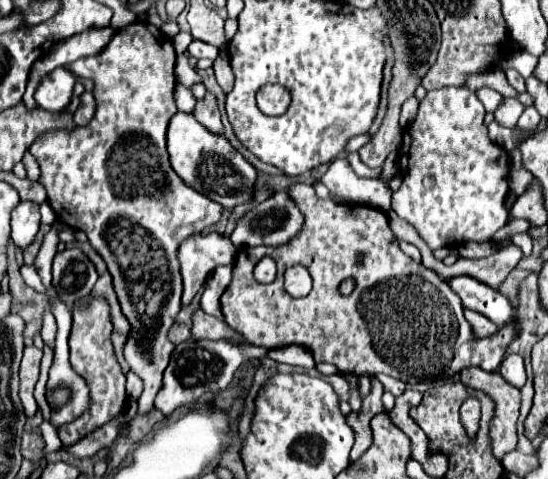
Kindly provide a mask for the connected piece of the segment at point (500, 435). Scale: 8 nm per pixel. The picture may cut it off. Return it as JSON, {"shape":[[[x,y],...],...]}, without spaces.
{"shape":[[[471,367],[461,371],[461,383],[473,389],[481,389],[493,403],[493,419],[489,421],[491,449],[497,459],[513,451],[517,445],[517,417],[519,417],[519,389],[509,385],[497,371],[487,373]]]}

